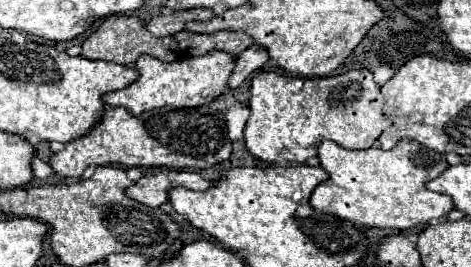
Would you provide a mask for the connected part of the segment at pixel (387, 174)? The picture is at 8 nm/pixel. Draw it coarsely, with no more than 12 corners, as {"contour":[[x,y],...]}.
{"contour":[[325,140],[315,210],[407,230],[447,216],[445,154]]}

